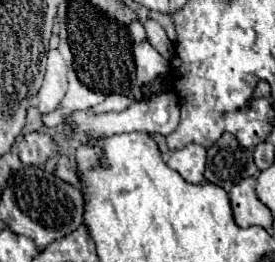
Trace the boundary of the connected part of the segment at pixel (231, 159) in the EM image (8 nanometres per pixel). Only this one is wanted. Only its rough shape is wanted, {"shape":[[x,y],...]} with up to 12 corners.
{"shape":[[225,133],[207,149],[205,179],[229,191],[255,177],[253,149]]}

